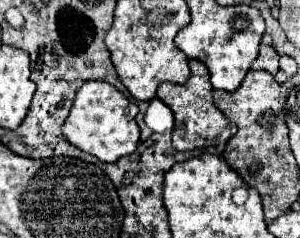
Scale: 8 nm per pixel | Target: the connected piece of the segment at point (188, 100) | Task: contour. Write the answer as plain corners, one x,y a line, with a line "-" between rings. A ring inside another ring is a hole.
196,59
190,61
190,79
186,83
182,83
182,85
162,83
158,87
158,99
164,101
176,117
172,145
178,151
192,151
198,147
212,147
218,143
226,143
236,133
236,125
230,119
226,119
212,101
210,75
202,61
196,61

